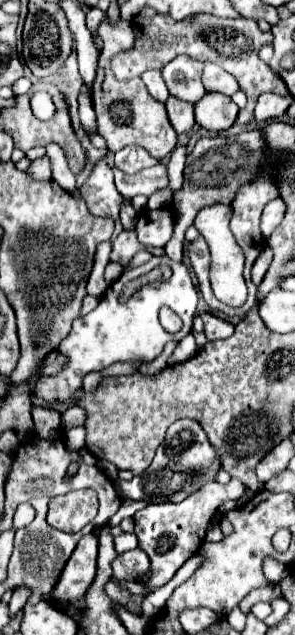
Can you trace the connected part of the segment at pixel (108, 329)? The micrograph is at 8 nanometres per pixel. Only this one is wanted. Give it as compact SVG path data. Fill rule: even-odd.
M152 256L142 266L126 268L122 272L122 276L114 284L110 284L110 288L102 296L100 304L90 314L74 320L70 334L60 344L60 352L68 356L66 366L58 374L42 378L36 384L36 394L44 396L48 400L54 400L54 398L66 400L82 386L82 378L92 370L102 370L102 368L106 368L114 362L140 362L140 364L154 362L162 354L162 348L168 340L182 340L190 332L196 306L198 306L198 294L196 294L190 270L182 262L174 262L168 256ZM158 264L172 266L172 276L168 280L158 280L158 282L144 284L140 290L134 292L134 296L130 296L124 304L120 304L118 296L122 292L122 280L126 284L128 280L134 280L134 278L150 272ZM162 306L170 306L182 318L184 326L182 326L180 332L168 334L160 326L158 310Z

